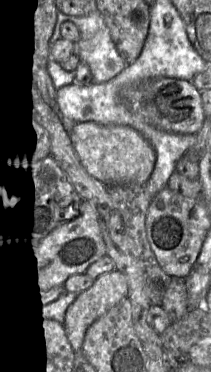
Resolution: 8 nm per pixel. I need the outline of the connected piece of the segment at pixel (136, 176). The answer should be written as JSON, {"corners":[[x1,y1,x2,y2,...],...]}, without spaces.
{"corners":[[76,123,69,133,79,160,89,175,106,185,142,185,154,170,156,152,134,128,126,125]]}

